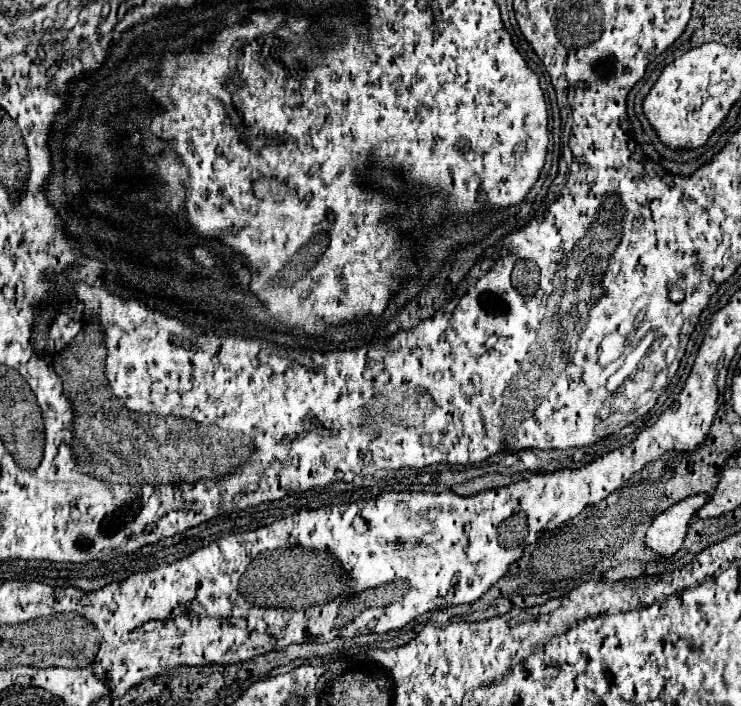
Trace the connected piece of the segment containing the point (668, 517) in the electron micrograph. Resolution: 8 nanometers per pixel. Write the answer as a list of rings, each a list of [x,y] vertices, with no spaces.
[[[706,493],[692,495],[692,497],[672,505],[668,511],[664,511],[664,515],[658,515],[652,521],[652,525],[648,527],[646,545],[664,557],[670,557],[676,551],[680,551],[696,511],[700,507],[704,507],[704,503],[708,499],[710,499],[710,495],[706,495]]]

